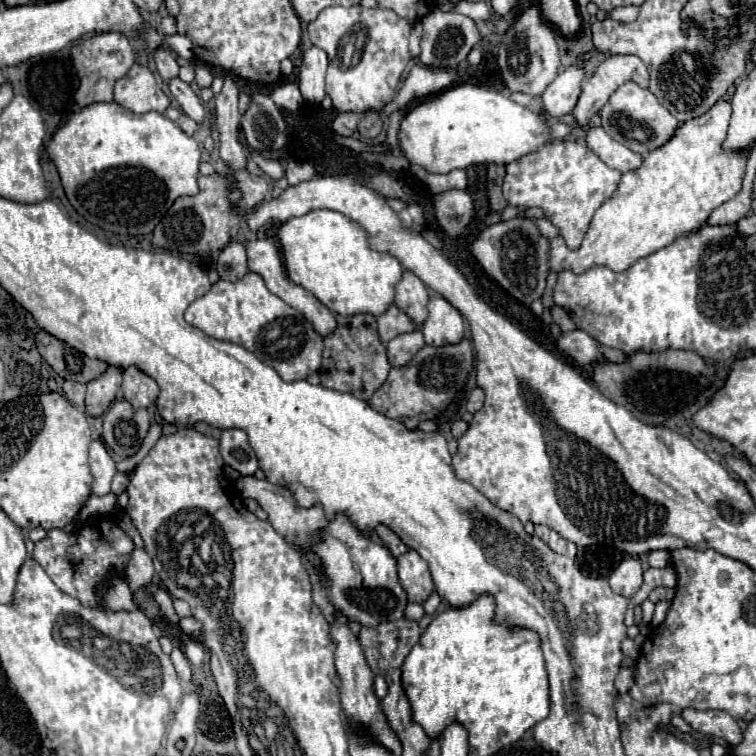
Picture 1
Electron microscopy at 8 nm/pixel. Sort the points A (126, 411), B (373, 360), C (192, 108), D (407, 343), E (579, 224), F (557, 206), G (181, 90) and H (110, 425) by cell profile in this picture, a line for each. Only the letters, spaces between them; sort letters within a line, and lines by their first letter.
A H
B
C G
D
E F

